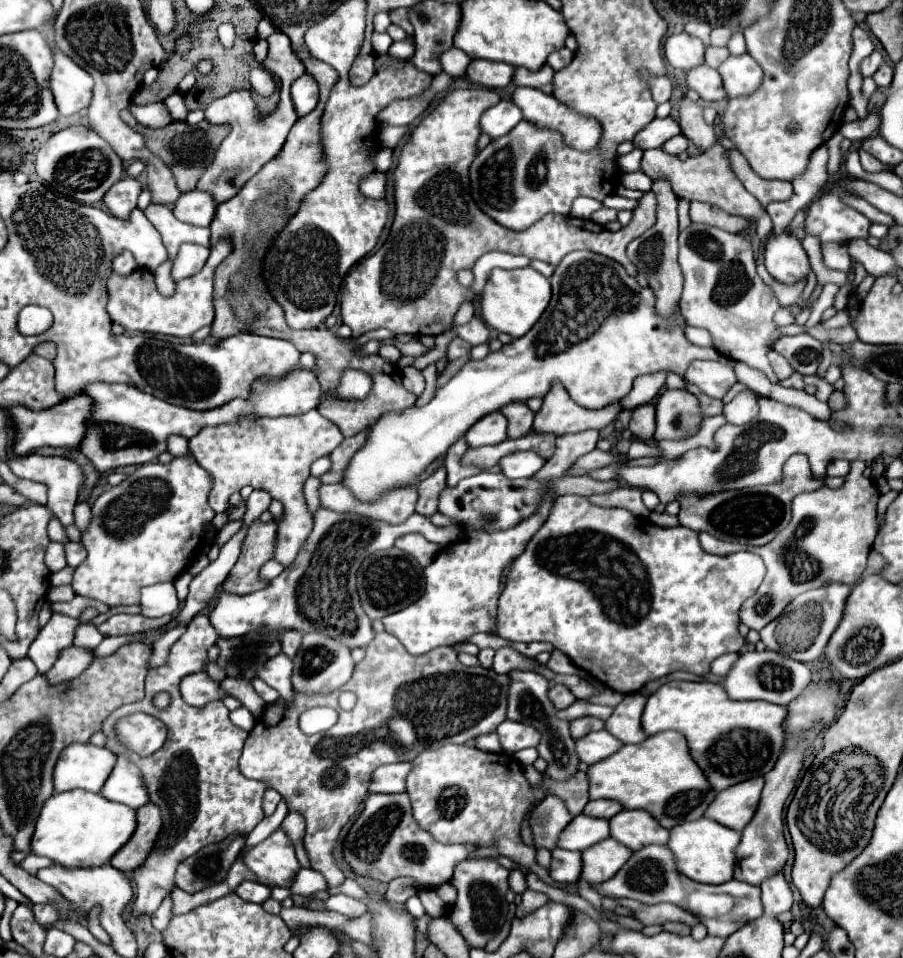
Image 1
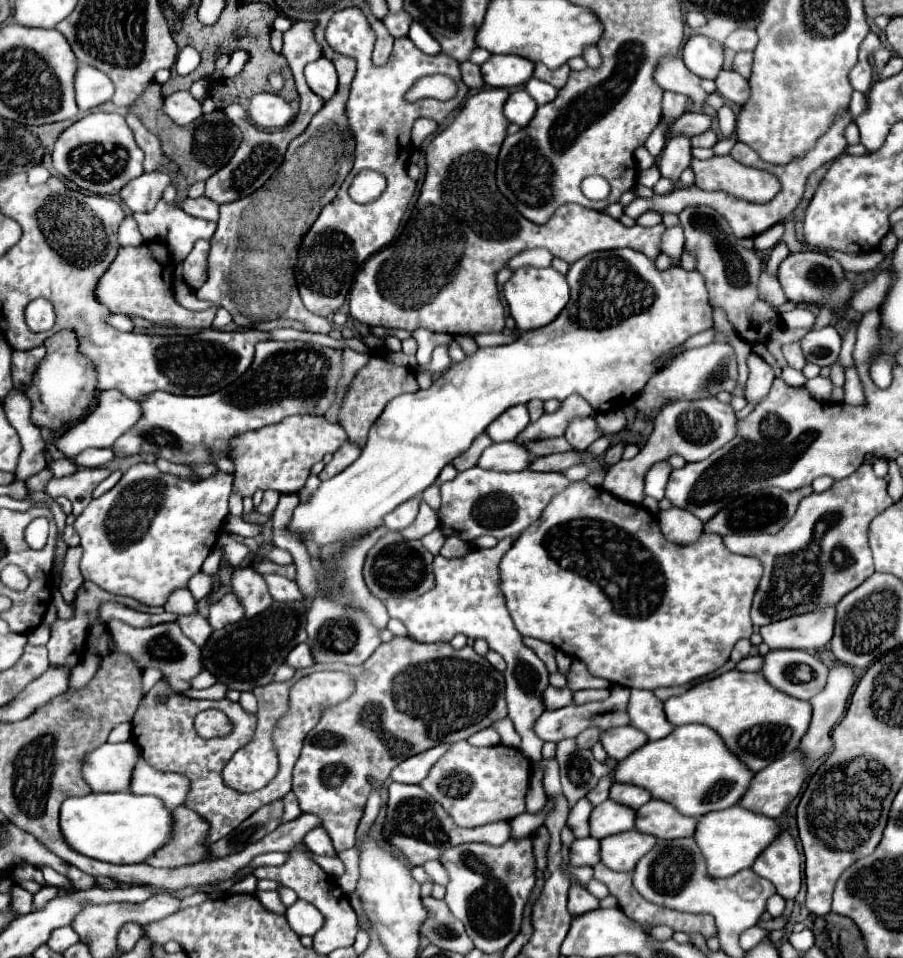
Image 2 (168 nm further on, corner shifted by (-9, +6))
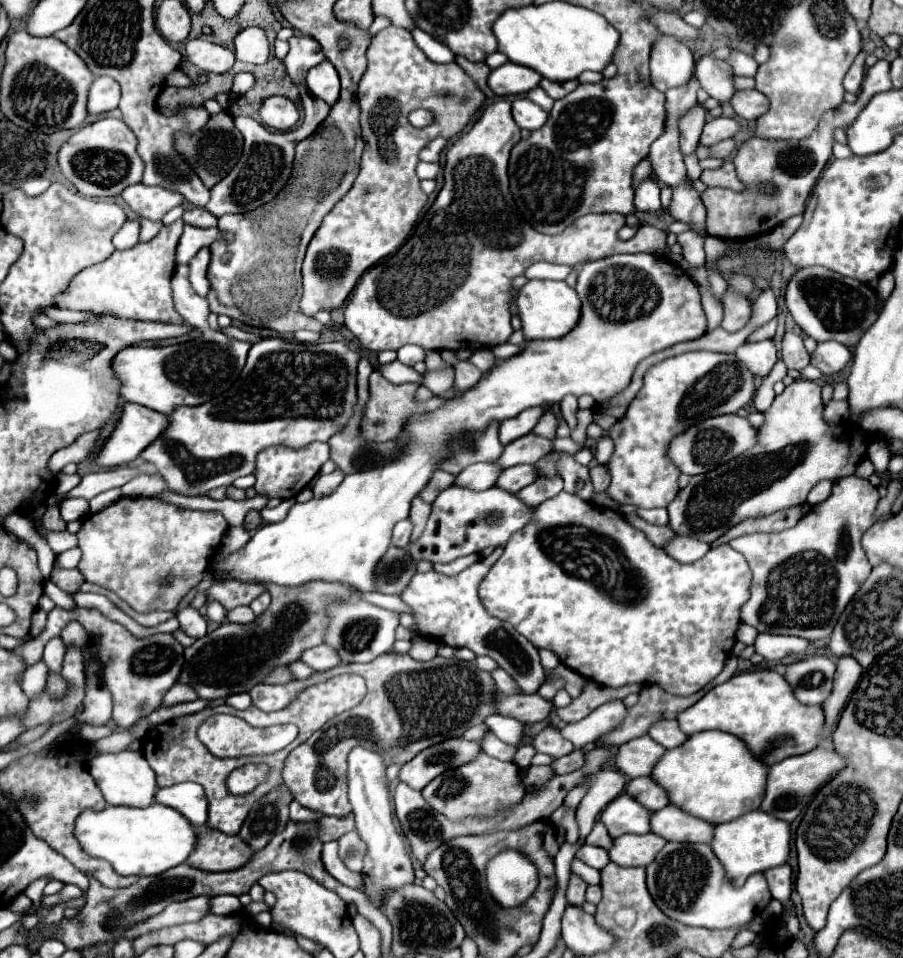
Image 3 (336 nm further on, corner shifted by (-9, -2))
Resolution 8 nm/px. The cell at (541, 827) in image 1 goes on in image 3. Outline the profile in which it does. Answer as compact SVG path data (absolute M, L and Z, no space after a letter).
M597 821L597 823L593 825L593 831L587 835L585 843L595 845L595 847L603 847L603 849L609 849L609 843L613 843L613 839L609 837L605 825L603 825L601 821Z

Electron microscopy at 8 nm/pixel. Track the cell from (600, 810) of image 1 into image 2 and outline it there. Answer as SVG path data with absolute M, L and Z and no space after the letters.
M613 783L609 797L617 803L623 803L623 805L631 807L631 809L639 809L641 805L645 805L647 801L653 799L647 789L631 785L631 783Z

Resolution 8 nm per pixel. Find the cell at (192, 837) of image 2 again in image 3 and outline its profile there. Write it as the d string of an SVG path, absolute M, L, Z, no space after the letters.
M197 827L197 843L187 857L187 865L201 871L233 871L249 861L253 851L241 843L241 837L227 837L211 827Z

